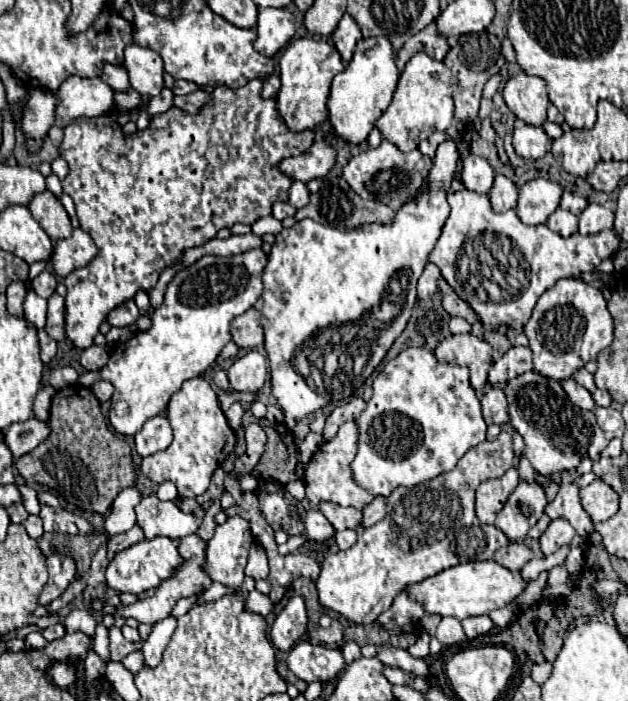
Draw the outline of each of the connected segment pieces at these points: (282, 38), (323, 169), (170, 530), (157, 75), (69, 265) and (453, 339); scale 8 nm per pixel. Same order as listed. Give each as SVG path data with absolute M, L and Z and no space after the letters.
M275 7L259 9L255 49L261 55L273 57L281 47L289 43L293 35L295 35L293 15L287 9L275 9Z
M315 141L305 153L279 161L279 171L295 181L311 181L325 177L335 165L335 149L327 141Z
M147 495L135 507L137 525L143 529L145 539L165 535L171 539L183 539L195 533L203 519L203 509L197 513L183 513L173 501L159 501L155 495Z
M135 43L125 47L125 69L129 73L129 79L133 81L133 87L145 95L145 81L141 79L155 79L155 95L163 87L163 59L153 49L137 47Z
M75 229L69 239L61 239L55 243L51 263L59 277L67 277L71 271L89 265L95 255L97 245L93 243L91 235L83 229Z
M451 335L435 347L435 357L441 363L465 365L471 371L471 387L481 393L487 387L487 371L491 367L491 345L475 335Z

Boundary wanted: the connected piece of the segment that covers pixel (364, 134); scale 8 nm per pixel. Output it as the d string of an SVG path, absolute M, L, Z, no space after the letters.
M385 37L377 39L363 39L355 53L351 63L335 75L327 99L327 113L333 127L333 133L337 139L347 141L349 145L359 145L367 141L369 133L375 127L375 121L385 113L385 109L391 103L391 97L395 93L399 79L399 71L395 67L395 51L391 43Z

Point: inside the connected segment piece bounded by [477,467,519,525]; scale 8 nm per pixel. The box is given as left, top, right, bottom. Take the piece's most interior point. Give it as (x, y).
(491, 495)

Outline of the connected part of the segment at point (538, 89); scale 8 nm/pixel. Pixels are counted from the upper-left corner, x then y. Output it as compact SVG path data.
M519 73L505 83L503 99L517 119L529 125L543 125L547 121L547 87L541 77Z

